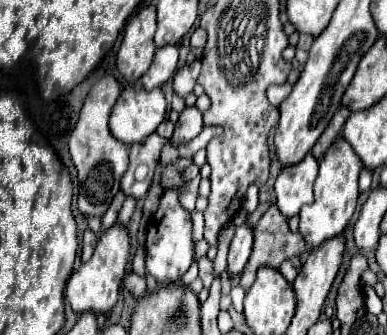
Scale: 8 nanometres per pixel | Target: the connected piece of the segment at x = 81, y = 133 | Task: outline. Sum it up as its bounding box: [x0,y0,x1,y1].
[69,75,129,217]

